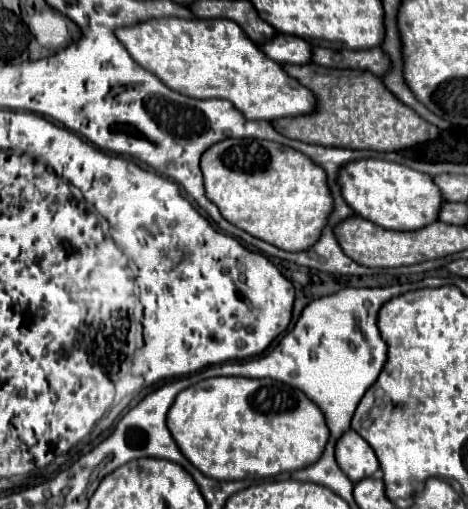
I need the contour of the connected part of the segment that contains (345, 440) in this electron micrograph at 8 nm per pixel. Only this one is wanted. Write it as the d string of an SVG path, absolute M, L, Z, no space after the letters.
M353 429L345 431L339 437L339 441L335 445L335 459L337 459L337 465L341 467L341 471L353 483L357 483L359 479L365 479L367 475L373 475L379 469L379 461L375 457L373 449Z

